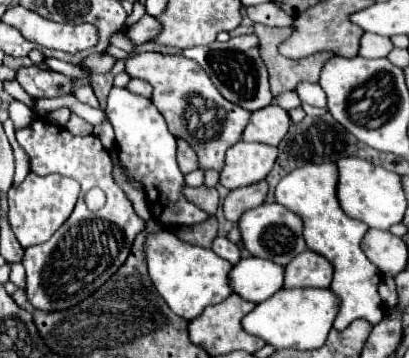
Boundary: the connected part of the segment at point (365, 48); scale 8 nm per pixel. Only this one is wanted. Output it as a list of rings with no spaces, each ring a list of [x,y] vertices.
[[[365,32],[360,39],[358,55],[365,58],[386,57],[392,50],[392,42],[388,37]]]

